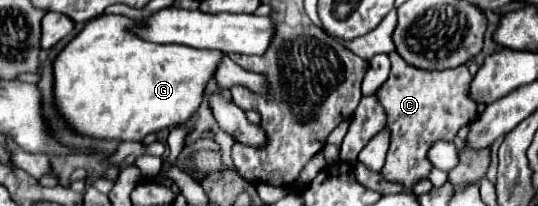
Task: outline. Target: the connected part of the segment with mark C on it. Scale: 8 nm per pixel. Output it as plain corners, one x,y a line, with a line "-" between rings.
390,52
392,70
388,80
376,90
376,98
386,112
386,126
390,130
390,148
382,174
386,180
402,182
412,188
414,182
426,178
432,170
426,158
428,148
436,140
452,142
460,126
478,118
478,104
470,98
472,74
462,64
450,70
418,70
402,60
398,52

